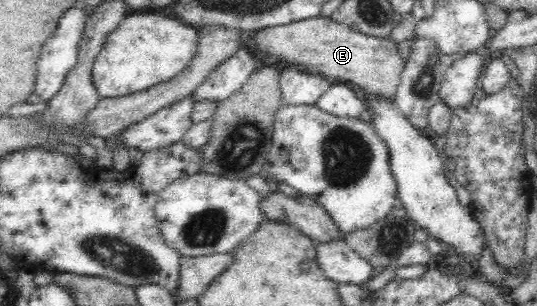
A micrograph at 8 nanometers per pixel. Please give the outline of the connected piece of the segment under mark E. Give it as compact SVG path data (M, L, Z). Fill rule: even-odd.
M312 17L288 23L288 25L264 27L264 29L255 32L252 35L252 43L254 43L256 51L280 59L283 65L294 67L294 69L302 70L308 74L320 74L331 83L352 82L363 91L382 94L386 98L395 97L401 75L405 69L405 64L398 54L396 43L386 38L365 35L343 25L343 23L333 21L331 17Z

